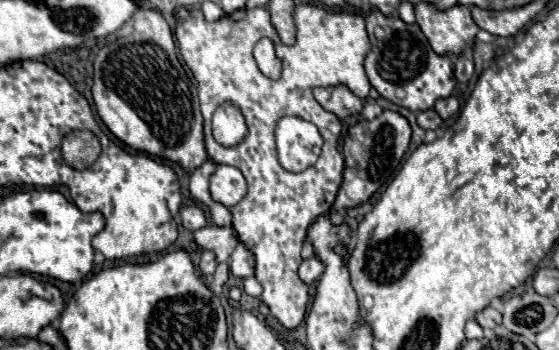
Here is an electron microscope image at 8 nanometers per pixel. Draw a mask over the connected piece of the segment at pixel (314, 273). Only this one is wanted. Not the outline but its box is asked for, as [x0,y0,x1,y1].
[298,256,324,284]

